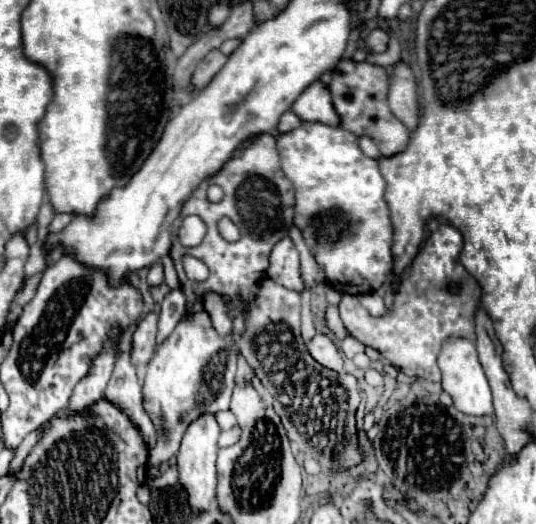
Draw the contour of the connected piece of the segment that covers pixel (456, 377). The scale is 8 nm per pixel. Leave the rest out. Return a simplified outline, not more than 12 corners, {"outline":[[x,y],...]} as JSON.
{"outline":[[448,337],[442,389],[466,415],[494,413],[476,347]]}

